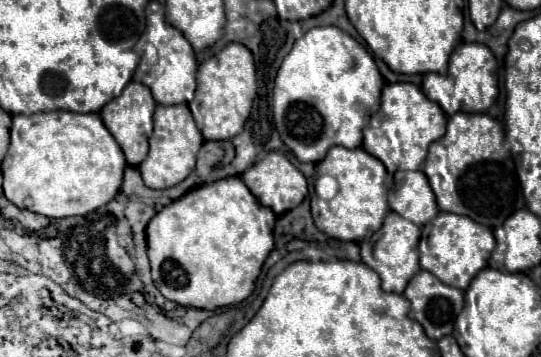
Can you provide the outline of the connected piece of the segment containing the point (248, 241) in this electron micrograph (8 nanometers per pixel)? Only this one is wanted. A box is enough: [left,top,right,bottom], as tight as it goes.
[146,176,276,310]

